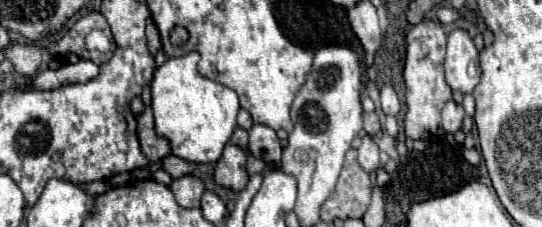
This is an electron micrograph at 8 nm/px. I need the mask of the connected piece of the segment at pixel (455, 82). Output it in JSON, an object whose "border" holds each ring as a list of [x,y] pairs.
{"border":[[[452,30],[448,34],[448,50],[444,60],[446,82],[452,90],[470,94],[480,82],[478,50],[464,30]]]}

